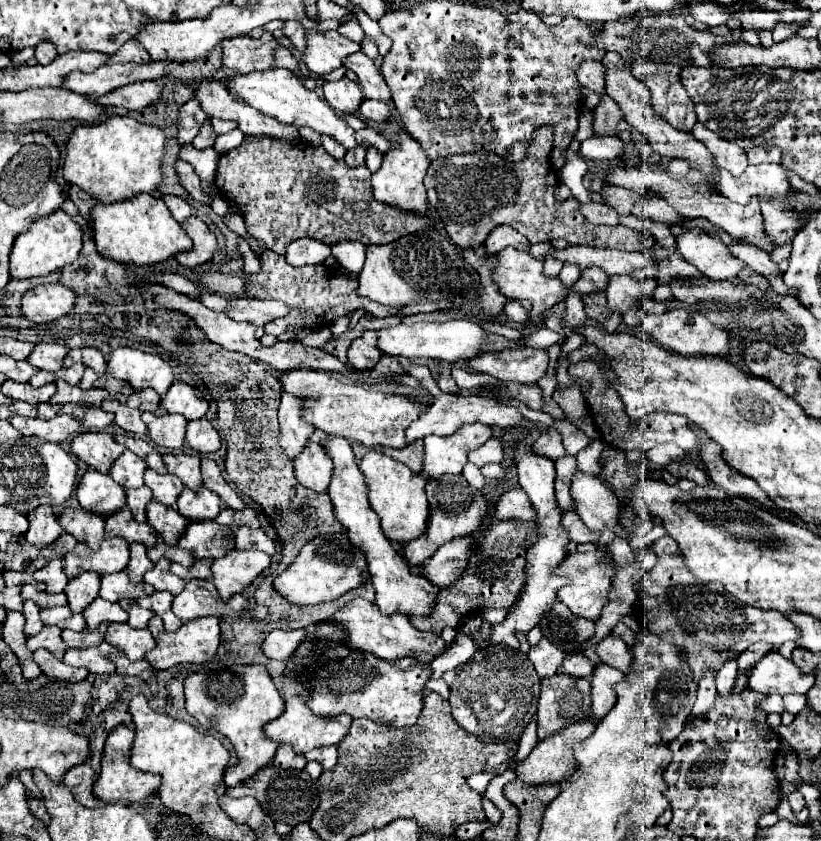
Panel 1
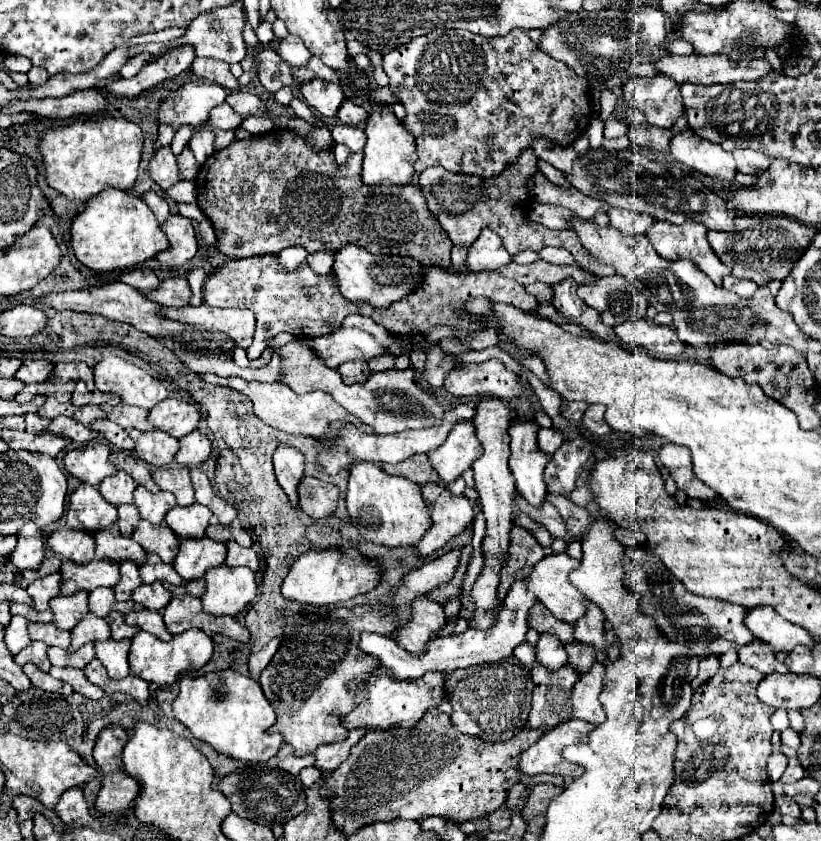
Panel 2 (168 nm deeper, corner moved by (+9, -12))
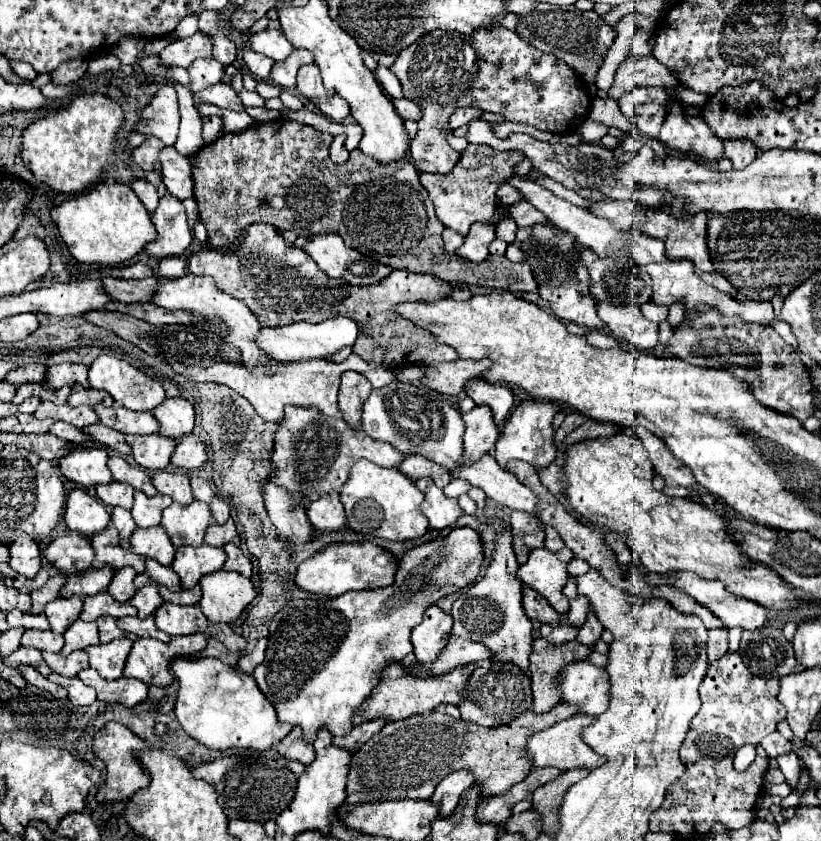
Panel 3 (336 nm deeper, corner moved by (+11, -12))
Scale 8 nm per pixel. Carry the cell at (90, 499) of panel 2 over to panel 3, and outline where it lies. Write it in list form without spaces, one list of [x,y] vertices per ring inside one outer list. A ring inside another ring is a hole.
[[[76,488],[68,494],[64,522],[66,522],[68,530],[80,532],[82,536],[90,538],[108,526],[110,512],[100,500],[92,498],[82,488]]]

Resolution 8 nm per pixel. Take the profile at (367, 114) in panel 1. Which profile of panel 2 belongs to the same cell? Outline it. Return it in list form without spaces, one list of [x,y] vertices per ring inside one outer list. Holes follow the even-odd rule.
[[[346,100],[342,104],[342,108],[338,110],[336,118],[342,122],[342,124],[348,124],[348,126],[360,126],[362,122],[368,120],[368,112],[356,104],[352,104],[350,100]]]

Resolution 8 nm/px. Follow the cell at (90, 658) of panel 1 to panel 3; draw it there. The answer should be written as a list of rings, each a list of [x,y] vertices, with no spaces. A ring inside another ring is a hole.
[[[52,672],[48,678],[54,684],[58,684],[58,686],[62,686],[62,688],[68,690],[68,698],[70,698],[70,702],[74,706],[90,706],[92,702],[96,702],[94,688],[86,686],[80,678],[64,678],[64,676],[56,674],[56,672]]]

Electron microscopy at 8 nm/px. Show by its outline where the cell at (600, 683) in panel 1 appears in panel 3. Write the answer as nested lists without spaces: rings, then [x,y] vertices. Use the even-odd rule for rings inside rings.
[[[586,660],[566,664],[558,674],[558,688],[564,702],[578,706],[578,712],[598,716],[608,704],[608,676]]]

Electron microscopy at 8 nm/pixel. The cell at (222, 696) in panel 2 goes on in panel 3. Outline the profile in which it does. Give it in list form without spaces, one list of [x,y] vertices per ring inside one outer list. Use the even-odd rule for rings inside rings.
[[[176,658],[170,668],[180,682],[174,708],[176,718],[182,728],[206,748],[226,750],[236,746],[268,750],[292,730],[292,724],[282,724],[276,718],[274,706],[262,696],[250,674],[226,666],[216,658]]]

